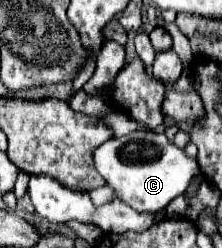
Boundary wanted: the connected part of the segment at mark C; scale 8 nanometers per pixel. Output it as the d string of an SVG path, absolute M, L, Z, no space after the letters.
M152 130L110 138L94 150L92 158L100 176L116 192L116 198L132 206L136 212L158 212L166 208L168 202L184 194L190 180L200 174L200 166L194 158L188 158L172 140Z

